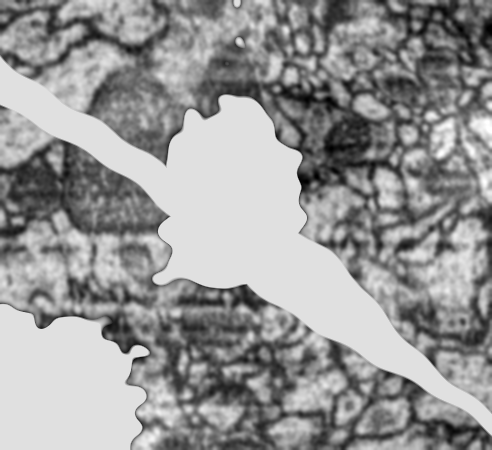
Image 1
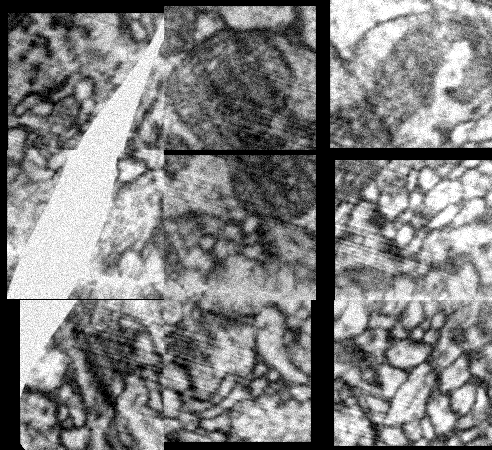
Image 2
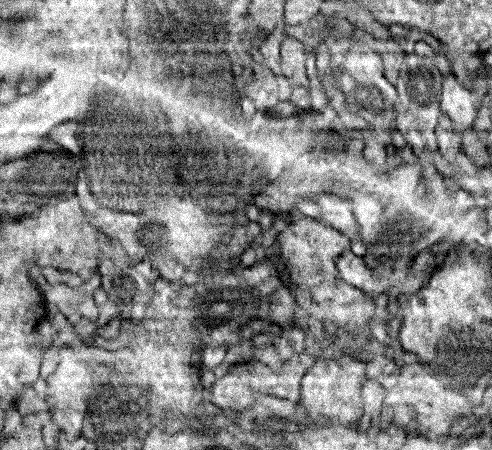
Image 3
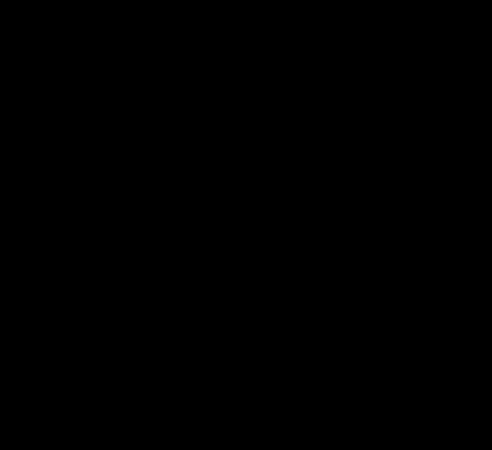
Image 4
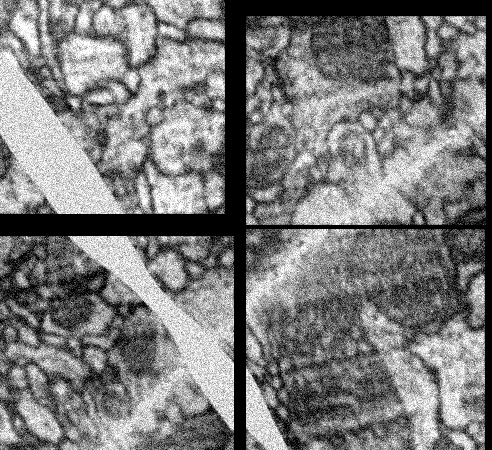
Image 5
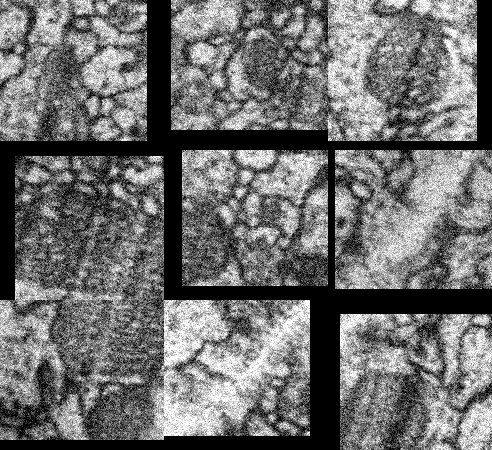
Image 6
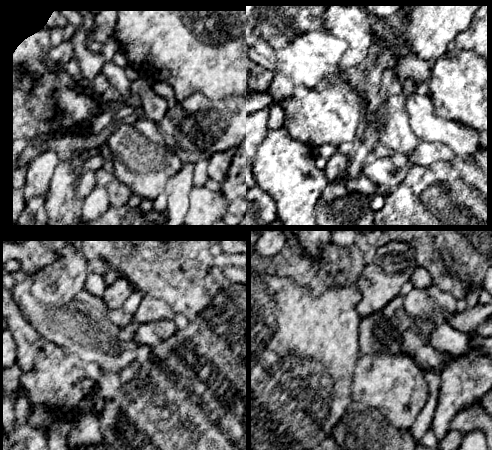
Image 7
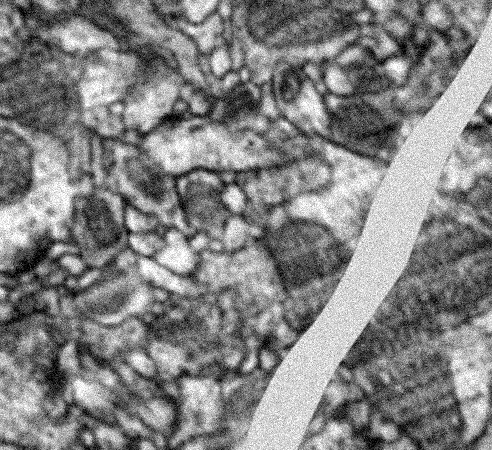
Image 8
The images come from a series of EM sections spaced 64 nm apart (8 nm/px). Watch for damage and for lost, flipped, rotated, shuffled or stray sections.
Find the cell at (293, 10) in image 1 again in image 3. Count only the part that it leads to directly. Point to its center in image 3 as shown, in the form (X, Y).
(294, 56)

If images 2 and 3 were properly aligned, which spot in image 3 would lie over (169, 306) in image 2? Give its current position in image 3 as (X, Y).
(290, 341)

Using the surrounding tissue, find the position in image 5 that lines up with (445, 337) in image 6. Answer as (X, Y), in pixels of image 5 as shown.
(254, 27)

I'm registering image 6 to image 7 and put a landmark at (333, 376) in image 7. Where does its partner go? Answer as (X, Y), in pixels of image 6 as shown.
(154, 363)

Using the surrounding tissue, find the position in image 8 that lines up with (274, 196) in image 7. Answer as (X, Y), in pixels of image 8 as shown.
(193, 167)

